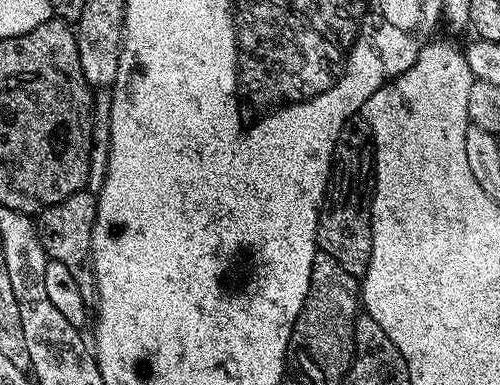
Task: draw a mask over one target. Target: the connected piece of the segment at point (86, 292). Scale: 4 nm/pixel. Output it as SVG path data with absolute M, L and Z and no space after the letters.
M91 191L75 192L57 204L51 204L38 216L38 231L40 241L44 247L44 253L49 260L57 260L68 266L73 272L74 281L78 284L82 298L88 306L95 305L98 301L98 286L96 285L96 273L91 267L83 264L89 263L92 254L92 231L96 221L96 201L95 195L91 196Z

